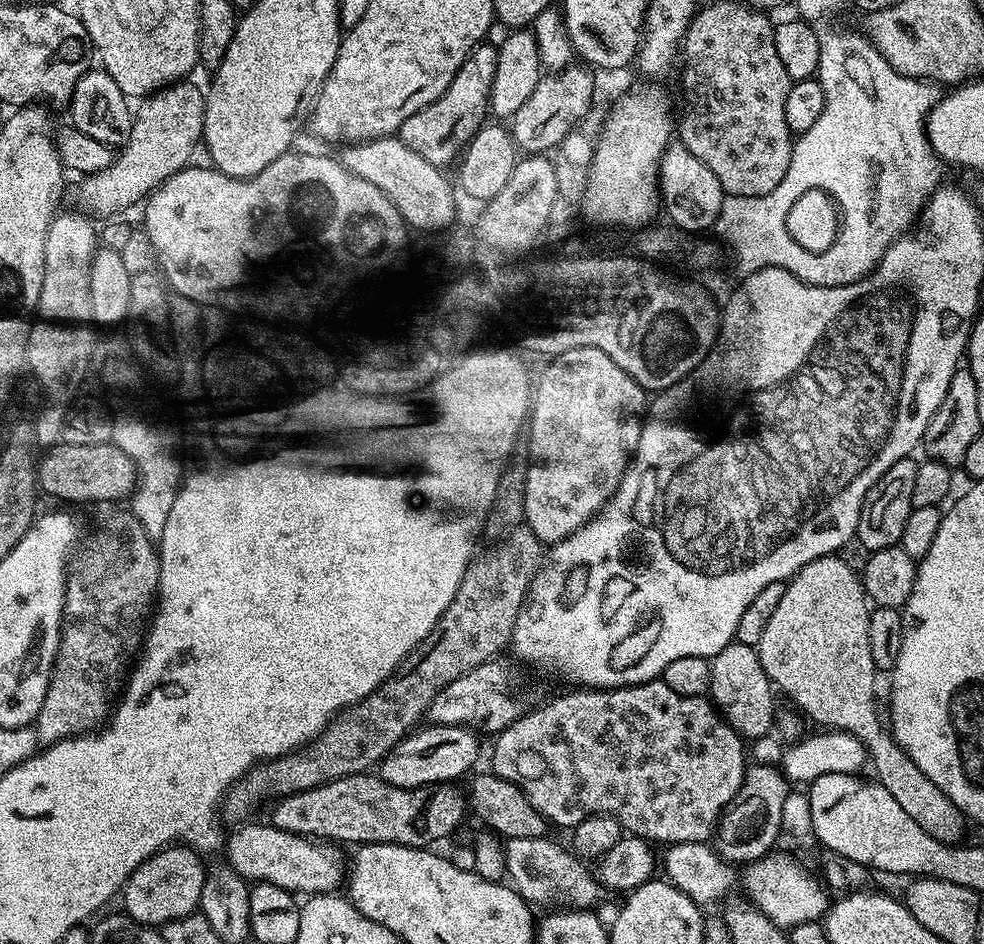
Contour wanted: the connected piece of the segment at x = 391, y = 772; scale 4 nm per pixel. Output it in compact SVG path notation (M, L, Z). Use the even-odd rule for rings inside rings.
M434 724L417 727L399 744L393 746L391 752L380 761L378 775L390 786L399 788L427 788L456 782L459 776L467 777L473 771L472 763L480 752L476 736L477 733L473 729L458 726Z

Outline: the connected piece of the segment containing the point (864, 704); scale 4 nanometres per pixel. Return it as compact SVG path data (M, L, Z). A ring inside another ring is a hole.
M839 555L820 556L814 562L800 569L795 576L785 583L785 594L779 599L774 614L771 615L762 633L758 645L762 670L771 683L780 688L797 704L795 707L809 721L820 724L821 729L848 732L856 736L864 744L864 751L870 757L870 768L876 771L875 779L883 788L890 790L894 802L930 834L930 838L938 838L943 844L958 844L965 839L964 813L914 766L911 758L896 745L896 741L880 725L880 716L876 713L876 679L878 673L874 666L874 658L870 658L870 638L868 637L869 601L864 595L861 577L842 560Z

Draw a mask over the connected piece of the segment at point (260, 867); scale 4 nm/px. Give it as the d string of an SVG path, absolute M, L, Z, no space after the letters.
M266 822L245 823L226 840L227 863L239 876L249 882L273 884L296 894L332 894L345 883L346 860L341 849L332 842L313 842L284 830L273 828Z

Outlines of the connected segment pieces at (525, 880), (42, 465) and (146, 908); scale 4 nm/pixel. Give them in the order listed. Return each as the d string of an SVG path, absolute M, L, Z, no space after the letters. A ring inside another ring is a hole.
M535 836L534 838L514 838L507 839L504 847L504 871L509 887L519 894L524 901L531 905L548 906L565 906L574 910L588 910L600 898L602 886L600 882L590 873L586 872L587 866L573 851L570 851L558 843L549 839L548 836Z
M59 443L39 457L36 482L41 493L72 504L96 504L99 500L127 501L136 490L136 467L114 443L74 446Z
M169 846L147 857L132 871L122 889L123 911L140 924L163 926L197 911L206 875L201 853L187 846Z

